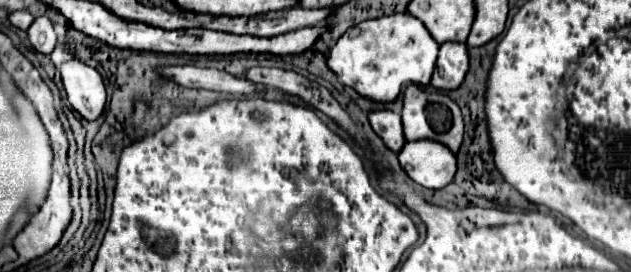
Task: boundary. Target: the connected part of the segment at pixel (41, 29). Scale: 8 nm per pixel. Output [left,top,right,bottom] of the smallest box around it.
[26,16,56,54]

